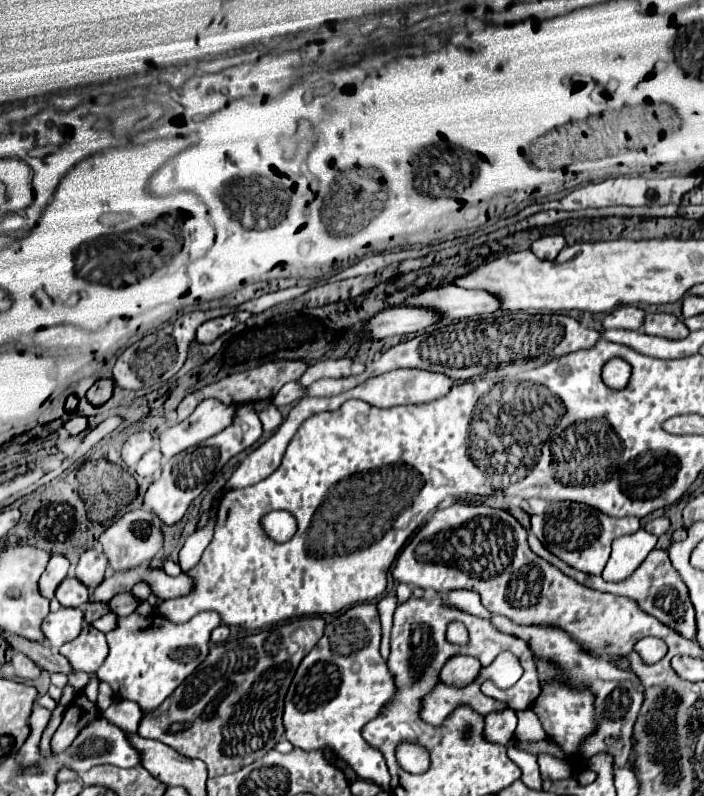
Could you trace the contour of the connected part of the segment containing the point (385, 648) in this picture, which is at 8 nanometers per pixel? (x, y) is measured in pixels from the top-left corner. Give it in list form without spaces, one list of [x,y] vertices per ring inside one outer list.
[[[385,596],[377,602],[379,608],[379,616],[381,616],[381,656],[387,660],[390,654],[390,637],[393,624],[393,610],[397,606],[397,596]]]

